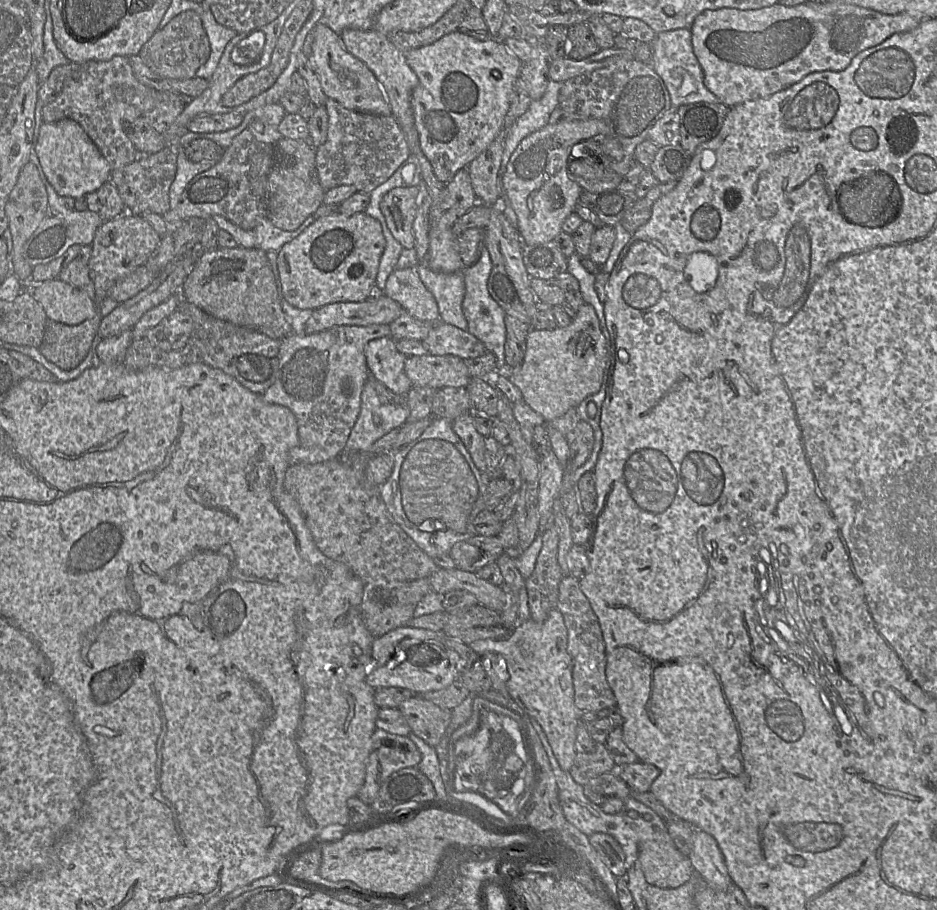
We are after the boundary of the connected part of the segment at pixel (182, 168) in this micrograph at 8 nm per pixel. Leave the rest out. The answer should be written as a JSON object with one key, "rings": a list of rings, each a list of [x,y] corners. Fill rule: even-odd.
{"rings":[[[178,144],[177,172],[170,187],[170,209],[177,207],[183,191],[193,178],[209,170],[217,162],[215,160],[192,162],[185,155],[184,147]]]}

